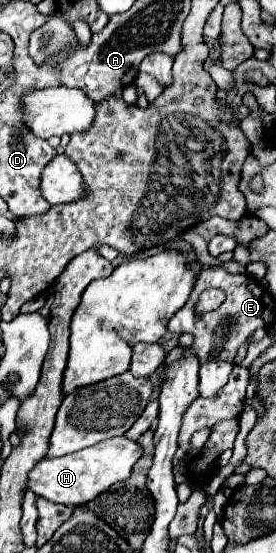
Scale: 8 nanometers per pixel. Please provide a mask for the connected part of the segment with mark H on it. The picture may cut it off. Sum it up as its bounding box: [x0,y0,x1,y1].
[29,436,143,506]

